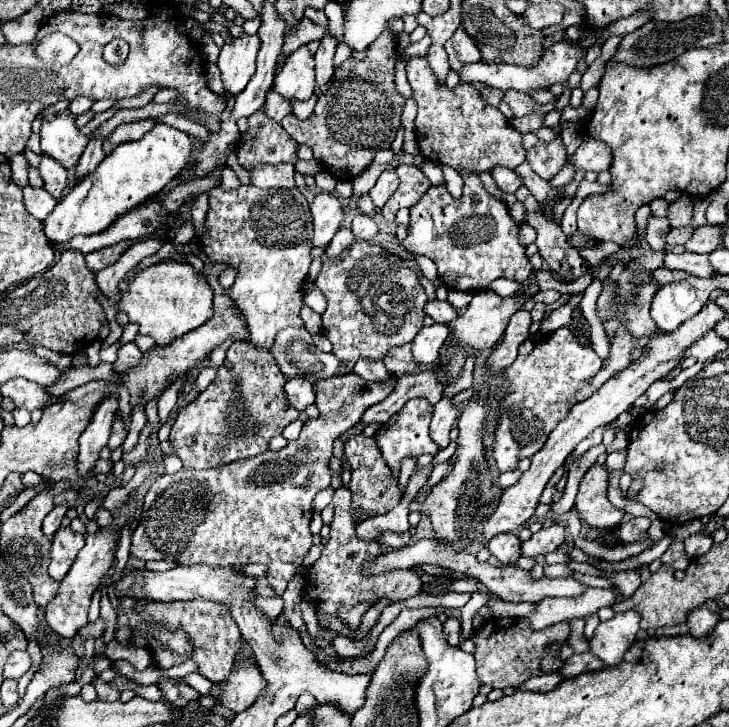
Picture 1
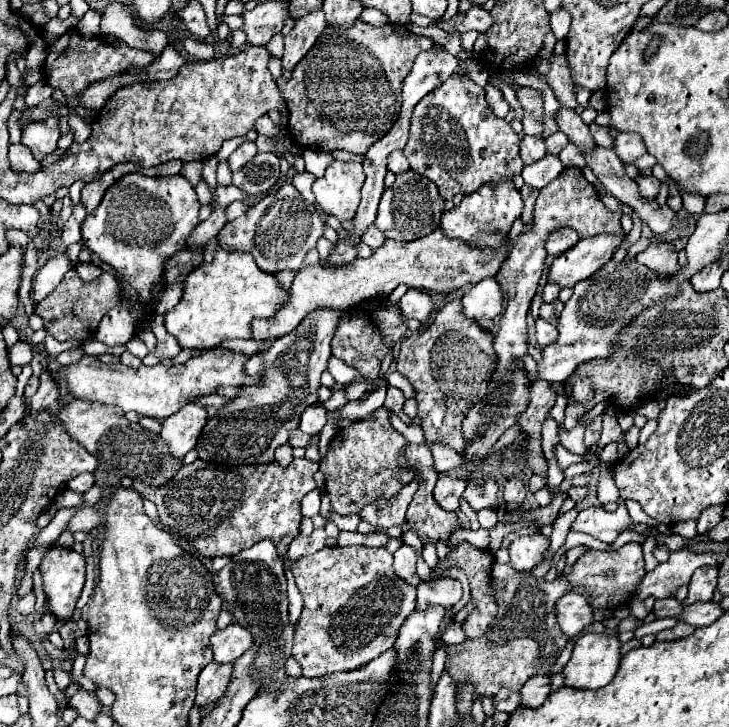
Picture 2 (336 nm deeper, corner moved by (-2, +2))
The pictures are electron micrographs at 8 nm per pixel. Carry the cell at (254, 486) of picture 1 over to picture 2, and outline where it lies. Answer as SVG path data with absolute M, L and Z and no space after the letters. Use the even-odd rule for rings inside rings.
M296 458L286 468L278 462L214 468L212 462L196 460L184 464L168 484L148 486L134 480L132 487L156 504L166 532L176 540L190 542L200 556L234 556L264 538L270 538L278 556L284 556L290 542L300 534L300 502L316 488L312 476L318 468L320 464L308 458Z

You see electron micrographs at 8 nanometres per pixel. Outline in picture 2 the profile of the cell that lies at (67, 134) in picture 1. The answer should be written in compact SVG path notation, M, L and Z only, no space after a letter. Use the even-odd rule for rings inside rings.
M52 116L50 120L44 120L40 124L28 124L28 128L22 128L22 142L32 150L36 160L44 160L58 148L60 140L58 122L60 118Z

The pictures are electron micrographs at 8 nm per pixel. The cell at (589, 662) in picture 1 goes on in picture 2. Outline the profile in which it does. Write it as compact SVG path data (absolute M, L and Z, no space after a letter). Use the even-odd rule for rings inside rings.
M548 674L532 676L532 680L524 684L520 694L522 694L522 706L530 706L530 708L540 706L550 694L550 676Z

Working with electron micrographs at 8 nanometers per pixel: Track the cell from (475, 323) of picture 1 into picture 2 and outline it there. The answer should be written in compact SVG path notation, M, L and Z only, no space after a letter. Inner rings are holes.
M604 234L580 240L558 258L554 258L548 272L548 282L558 284L560 288L572 288L576 282L586 280L596 270L600 270L602 264L610 260L614 248L620 246L622 240L622 236L618 238Z

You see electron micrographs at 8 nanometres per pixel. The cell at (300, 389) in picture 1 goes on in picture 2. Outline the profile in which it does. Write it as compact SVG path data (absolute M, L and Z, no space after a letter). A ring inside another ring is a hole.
M312 404L300 416L300 430L312 436L312 434L318 434L326 422L328 422L328 410L320 404Z

